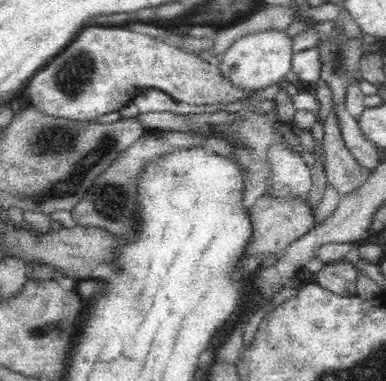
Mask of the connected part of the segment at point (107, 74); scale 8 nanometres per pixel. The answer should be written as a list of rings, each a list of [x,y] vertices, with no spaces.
[[[93,26],[82,30],[54,59],[39,69],[25,89],[31,107],[50,117],[63,117],[76,121],[95,121],[109,112],[119,111],[141,94],[143,90],[155,89],[167,94],[175,102],[191,106],[211,106],[235,103],[245,98],[243,89],[235,88],[217,72],[213,64],[199,60],[197,53],[187,53],[155,38],[130,32],[128,28],[101,28]]]

